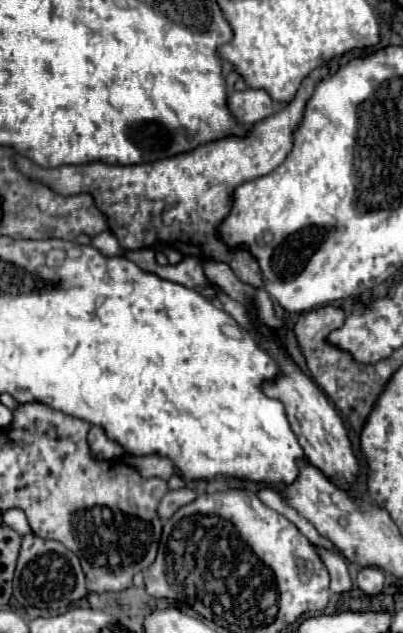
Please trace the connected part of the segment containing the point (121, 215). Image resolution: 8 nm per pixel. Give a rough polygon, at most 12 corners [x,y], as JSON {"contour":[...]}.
{"contour":[[338,60],[244,136],[164,160],[16,168],[88,192],[122,248],[166,242],[262,288],[258,260],[218,238],[242,182],[280,166]]}

